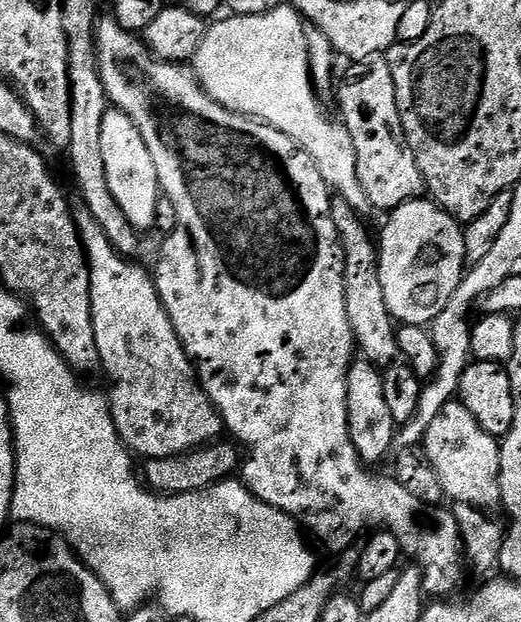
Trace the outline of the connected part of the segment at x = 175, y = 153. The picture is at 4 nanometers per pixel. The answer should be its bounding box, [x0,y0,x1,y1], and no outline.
[97,16,467,600]

